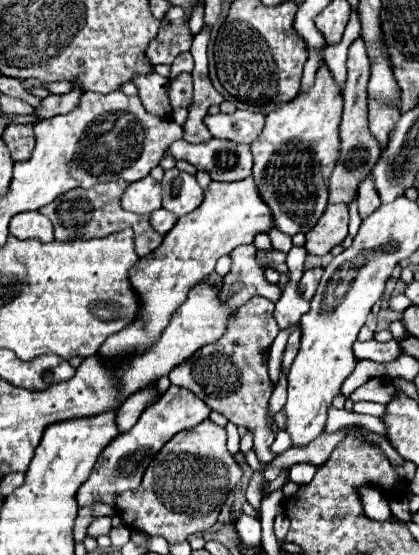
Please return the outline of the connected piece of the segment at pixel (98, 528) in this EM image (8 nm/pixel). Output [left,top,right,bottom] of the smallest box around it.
[88,517,112,537]

